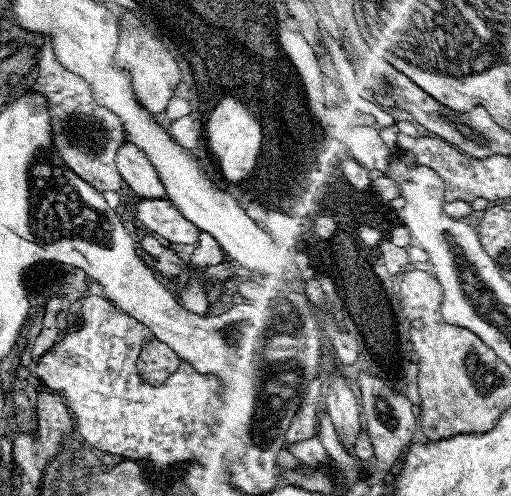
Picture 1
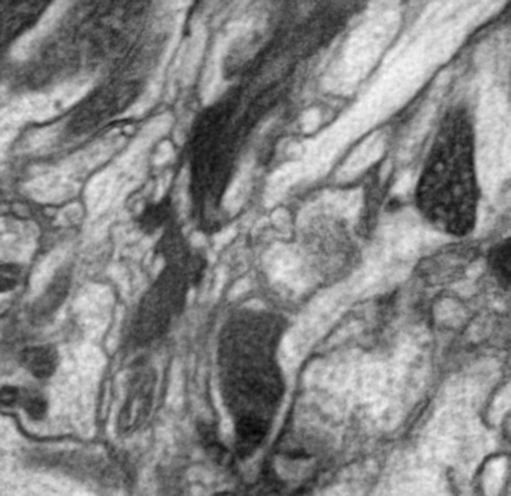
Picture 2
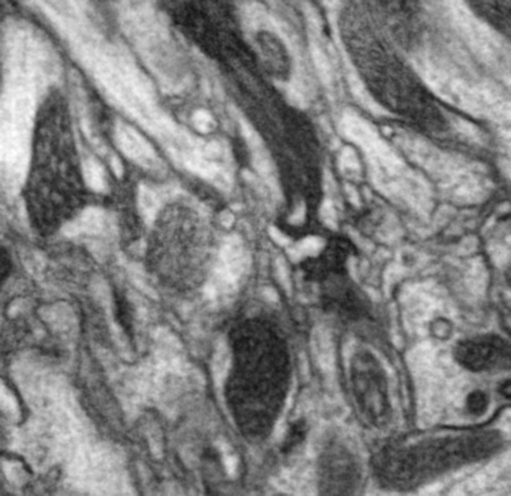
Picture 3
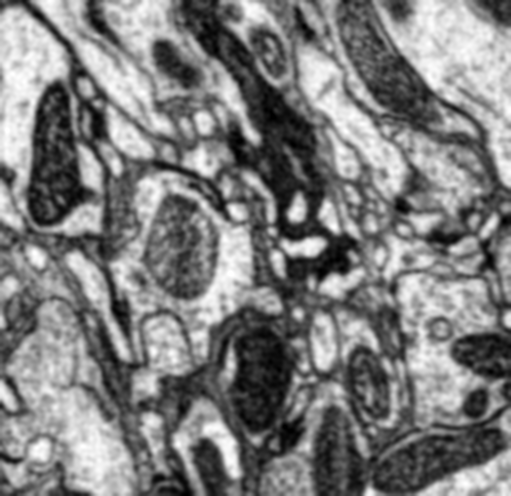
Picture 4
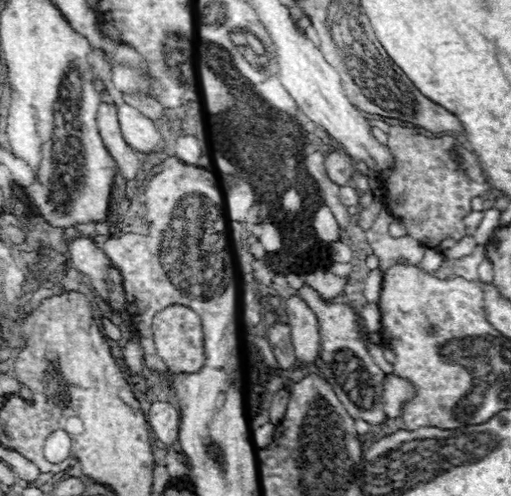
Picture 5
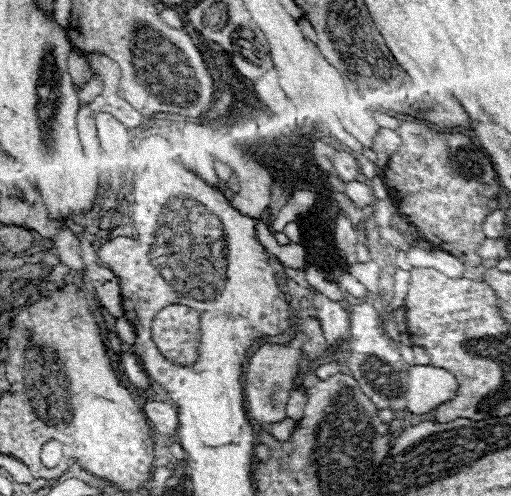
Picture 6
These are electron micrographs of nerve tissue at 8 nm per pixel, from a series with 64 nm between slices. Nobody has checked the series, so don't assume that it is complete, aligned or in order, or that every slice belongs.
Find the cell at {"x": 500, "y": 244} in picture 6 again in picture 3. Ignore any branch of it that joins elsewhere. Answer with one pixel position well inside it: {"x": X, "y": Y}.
{"x": 470, "y": 245}

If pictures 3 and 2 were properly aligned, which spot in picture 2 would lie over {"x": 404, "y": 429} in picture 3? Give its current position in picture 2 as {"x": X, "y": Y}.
{"x": 107, "y": 435}

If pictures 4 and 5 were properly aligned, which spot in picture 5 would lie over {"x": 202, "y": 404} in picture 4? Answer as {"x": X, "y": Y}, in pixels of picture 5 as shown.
{"x": 215, "y": 403}

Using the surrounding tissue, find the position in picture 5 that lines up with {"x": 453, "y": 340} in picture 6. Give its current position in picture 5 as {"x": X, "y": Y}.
{"x": 424, "y": 344}

